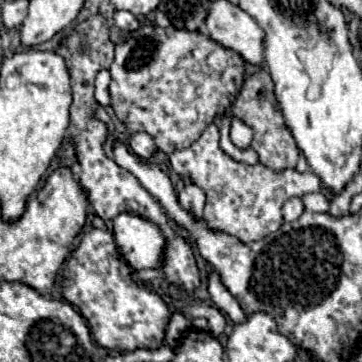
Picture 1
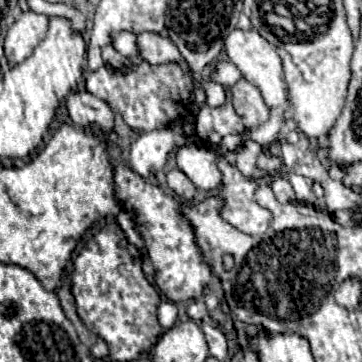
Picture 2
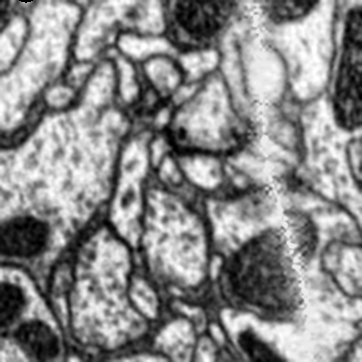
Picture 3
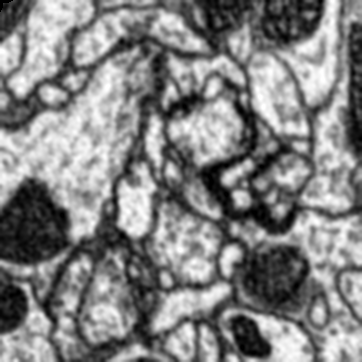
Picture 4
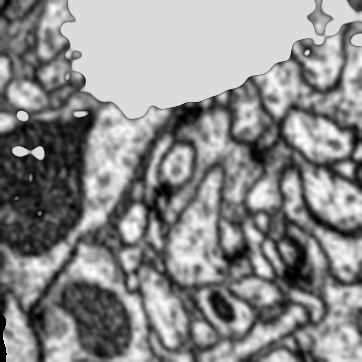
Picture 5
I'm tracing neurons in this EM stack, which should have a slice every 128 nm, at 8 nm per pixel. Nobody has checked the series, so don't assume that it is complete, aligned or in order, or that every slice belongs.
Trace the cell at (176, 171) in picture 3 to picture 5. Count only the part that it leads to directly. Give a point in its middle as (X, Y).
(176, 169)

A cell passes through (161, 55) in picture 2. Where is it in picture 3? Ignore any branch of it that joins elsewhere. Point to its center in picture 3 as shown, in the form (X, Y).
(161, 72)

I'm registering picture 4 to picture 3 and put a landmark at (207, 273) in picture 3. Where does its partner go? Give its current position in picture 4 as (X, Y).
(214, 278)

